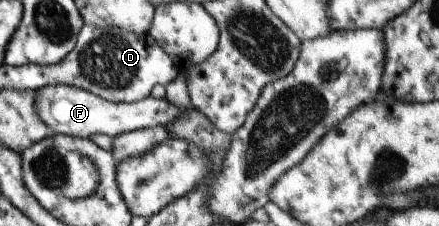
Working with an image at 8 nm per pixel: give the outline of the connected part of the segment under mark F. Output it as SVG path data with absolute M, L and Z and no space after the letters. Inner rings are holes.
M65 84L49 85L37 90L35 109L43 123L51 127L55 134L89 139L91 136L103 133L114 138L132 131L157 126L165 127L182 113L182 109L179 107L169 105L166 98L155 99L149 96L143 101L133 103L110 102L83 88Z

